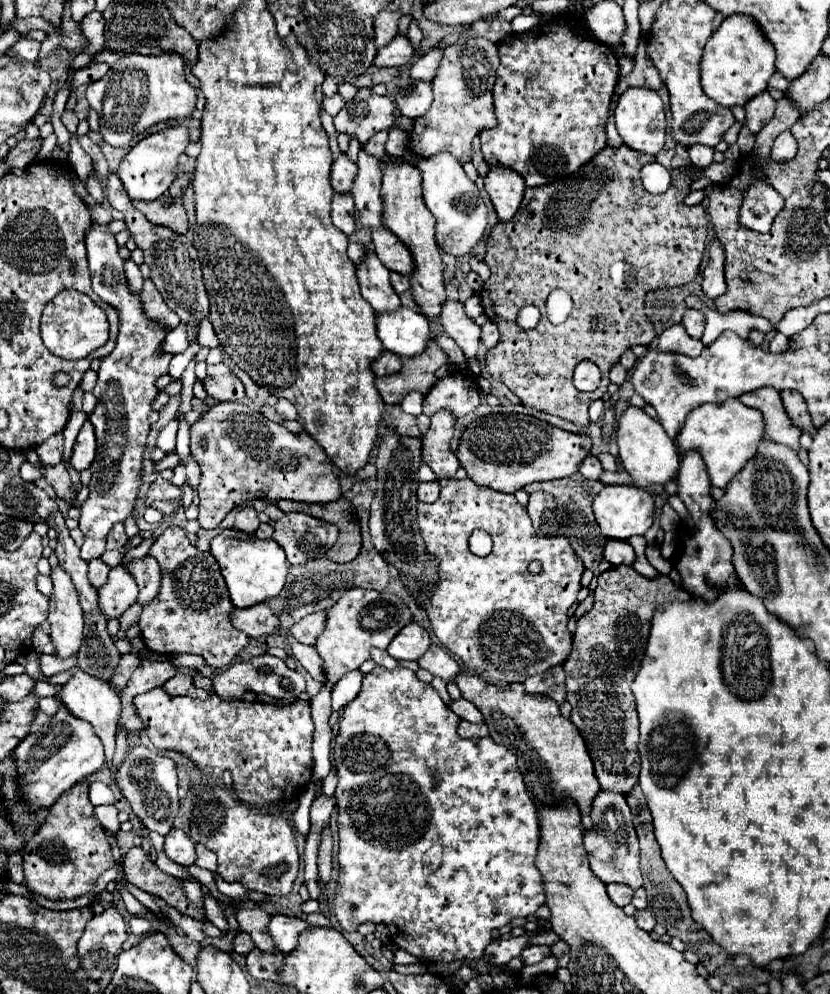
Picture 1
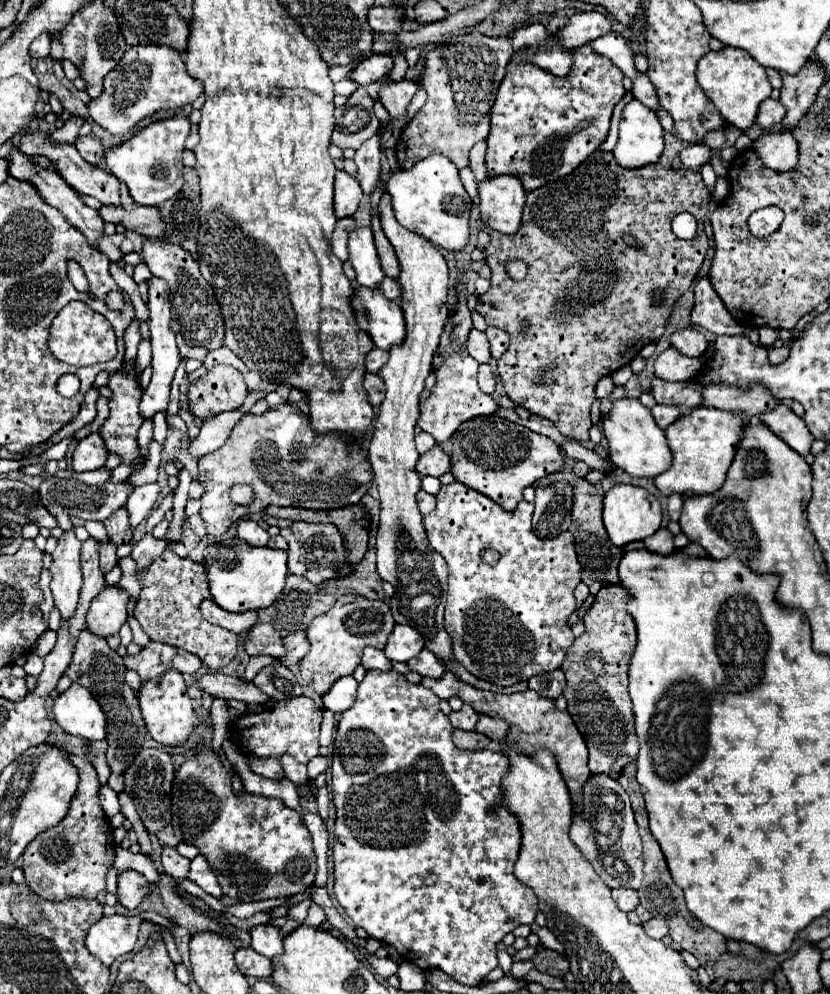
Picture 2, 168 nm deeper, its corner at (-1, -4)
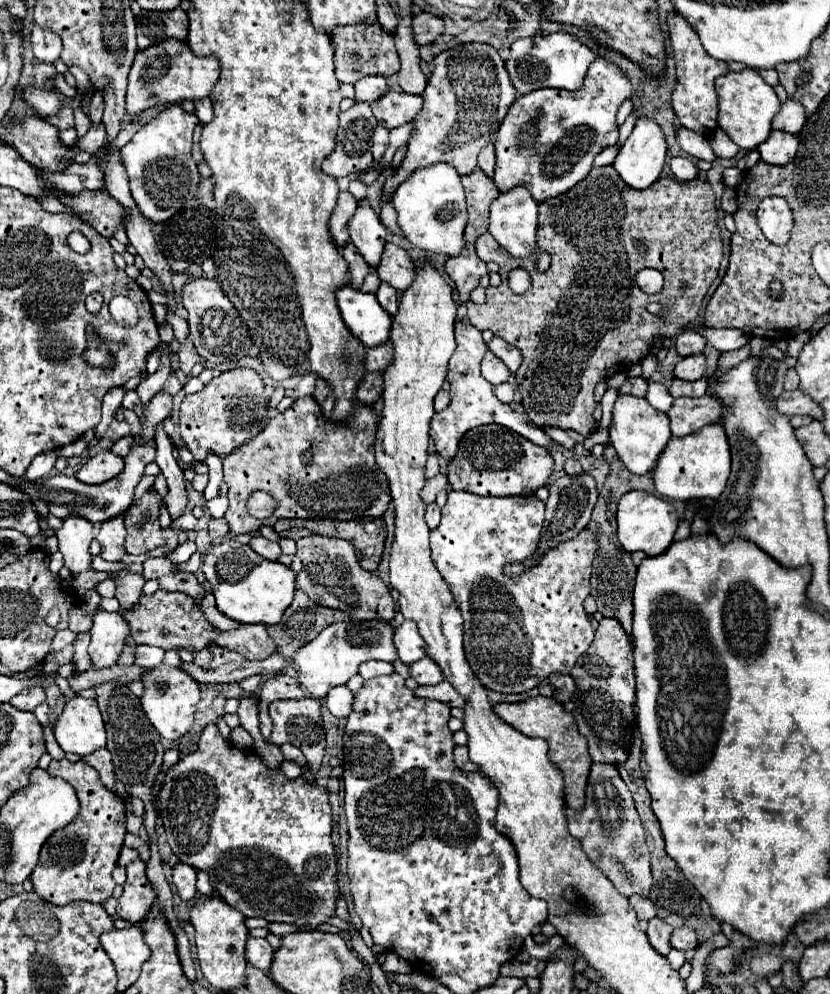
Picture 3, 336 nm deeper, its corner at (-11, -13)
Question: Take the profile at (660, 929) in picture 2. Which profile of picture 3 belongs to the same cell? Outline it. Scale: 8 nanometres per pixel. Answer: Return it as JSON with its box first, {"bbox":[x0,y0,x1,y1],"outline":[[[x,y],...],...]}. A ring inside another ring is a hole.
{"bbox":[671,929,697,951],"outline":[[[675,929],[671,933],[671,947],[683,949],[683,951],[693,949],[693,947],[697,947],[697,937],[691,929]]]}

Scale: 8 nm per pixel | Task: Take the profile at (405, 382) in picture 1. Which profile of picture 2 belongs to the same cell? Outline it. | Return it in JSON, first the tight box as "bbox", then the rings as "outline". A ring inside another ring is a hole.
{"bbox":[363,372,385,406],"outline":[[[367,372],[365,378],[363,378],[363,388],[365,388],[367,396],[369,396],[369,404],[371,406],[379,406],[383,396],[385,396],[385,384],[383,384],[383,380],[377,374],[369,374]]]}

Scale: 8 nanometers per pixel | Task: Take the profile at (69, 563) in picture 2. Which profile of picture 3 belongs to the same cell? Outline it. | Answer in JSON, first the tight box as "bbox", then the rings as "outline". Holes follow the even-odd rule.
{"bbox":[57,517,93,577],"outline":[[[67,517],[65,525],[57,531],[57,539],[59,551],[63,553],[65,567],[71,571],[71,577],[91,569],[93,555],[89,553],[89,543],[93,539],[93,525],[87,519]]]}

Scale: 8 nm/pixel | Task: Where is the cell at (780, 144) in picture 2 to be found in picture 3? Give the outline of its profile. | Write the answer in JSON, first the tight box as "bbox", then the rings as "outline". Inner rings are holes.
{"bbox":[759,131,799,165],"outline":[[[771,131],[769,139],[759,145],[761,159],[769,165],[787,165],[793,161],[799,147],[797,135],[783,133],[783,131]]]}

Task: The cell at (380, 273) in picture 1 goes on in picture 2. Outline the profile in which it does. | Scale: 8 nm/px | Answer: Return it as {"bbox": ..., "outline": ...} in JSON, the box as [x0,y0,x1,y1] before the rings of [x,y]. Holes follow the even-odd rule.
{"bbox":[349,226,385,288],"outline":[[[357,226],[353,232],[349,232],[349,260],[357,272],[359,286],[375,288],[377,282],[385,278],[385,274],[381,272],[371,228]]]}

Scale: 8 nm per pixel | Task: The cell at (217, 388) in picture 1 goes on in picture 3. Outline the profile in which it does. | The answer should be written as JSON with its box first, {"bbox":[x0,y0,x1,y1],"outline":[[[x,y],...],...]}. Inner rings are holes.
{"bbox":[181,369,267,461],"outline":[[[231,369],[223,371],[203,391],[187,395],[181,403],[181,437],[195,461],[205,461],[207,453],[213,451],[219,457],[229,455],[235,447],[251,441],[267,417],[267,399],[263,397],[263,381],[253,369]]]}

